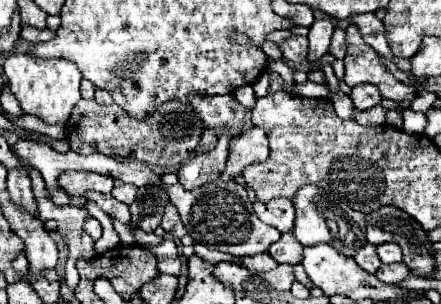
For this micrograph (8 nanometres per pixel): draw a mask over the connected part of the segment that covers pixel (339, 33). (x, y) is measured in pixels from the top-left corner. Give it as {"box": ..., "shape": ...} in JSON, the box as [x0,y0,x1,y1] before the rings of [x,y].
{"box":[329,29,347,59],"shape":[[[335,29],[333,37],[331,37],[331,45],[329,45],[329,53],[337,59],[343,59],[347,53],[347,45],[345,45],[345,31],[343,29]]]}

